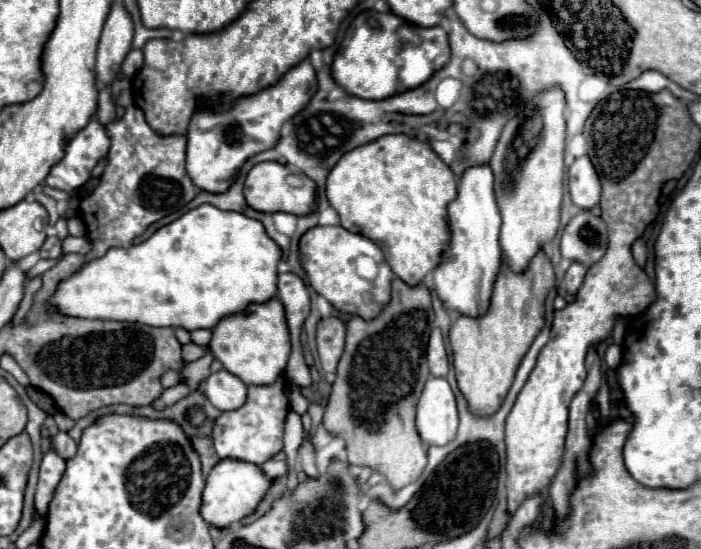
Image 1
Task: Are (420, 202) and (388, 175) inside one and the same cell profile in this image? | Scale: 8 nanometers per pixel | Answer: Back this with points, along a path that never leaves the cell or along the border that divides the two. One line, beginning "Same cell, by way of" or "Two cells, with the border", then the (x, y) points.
Same cell, by way of (412, 189)

